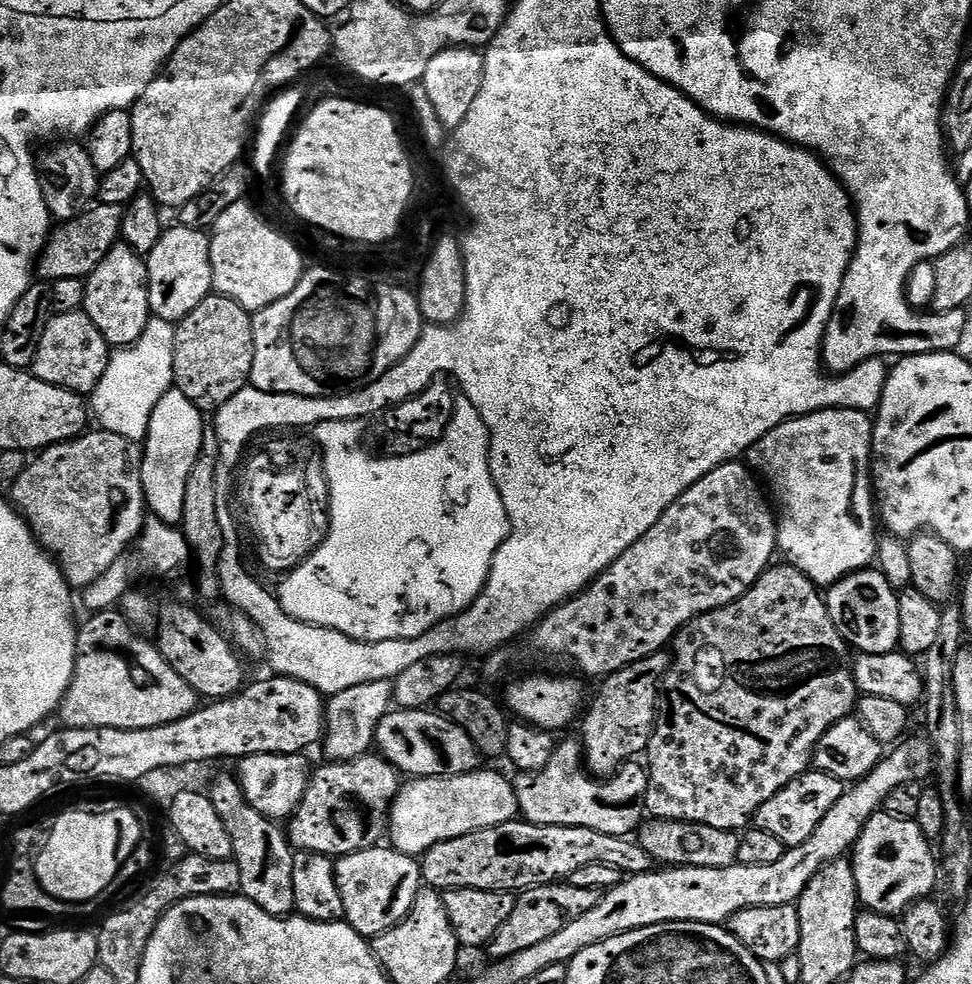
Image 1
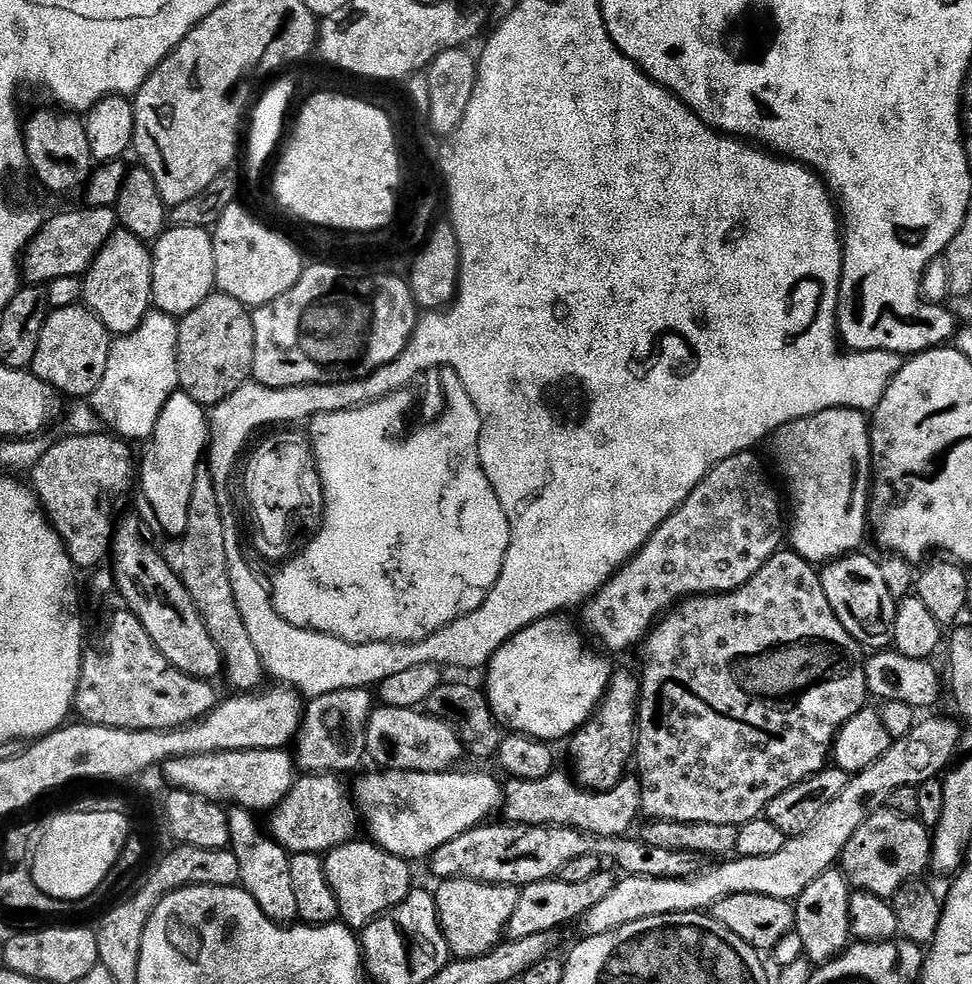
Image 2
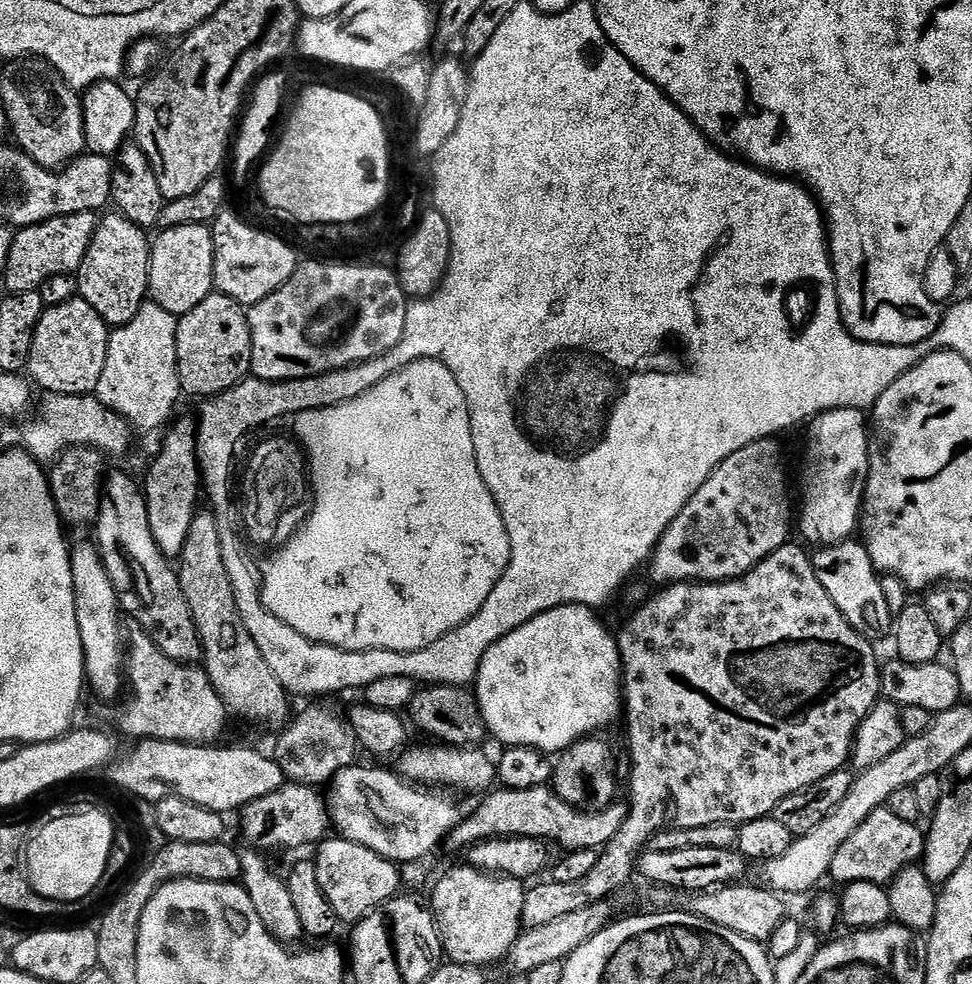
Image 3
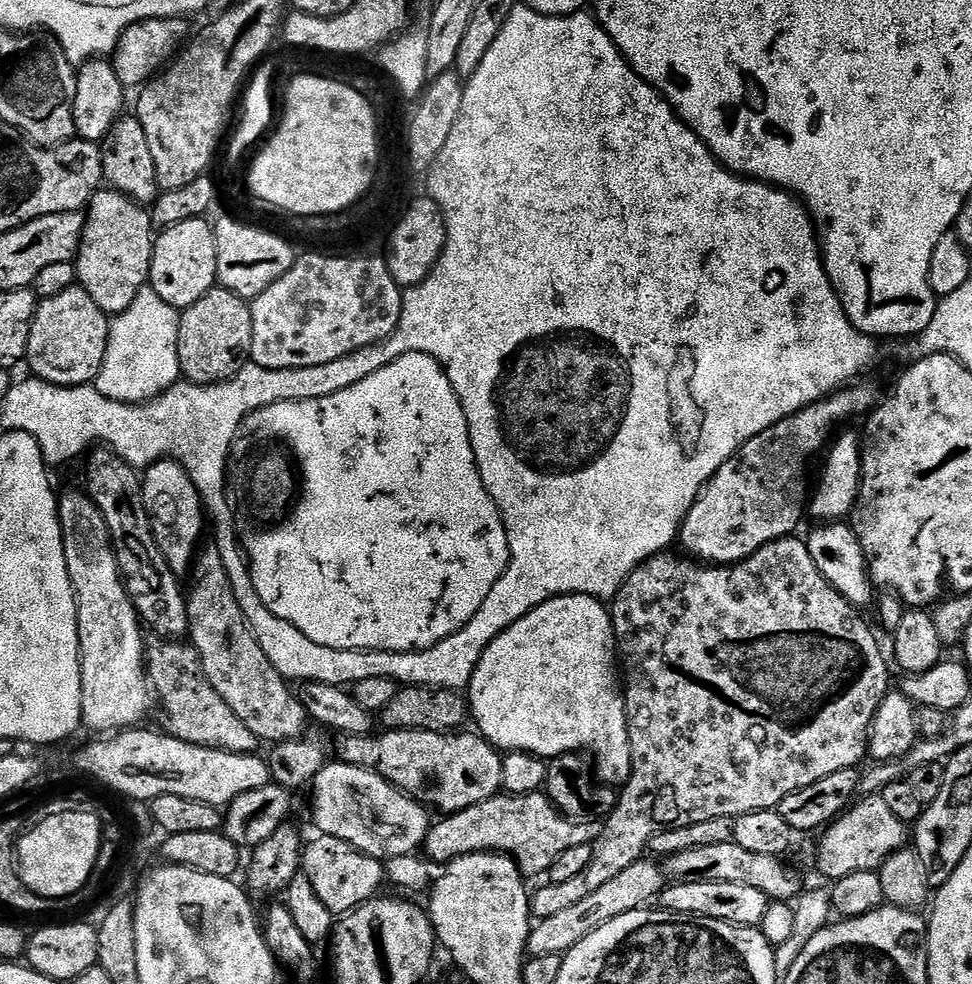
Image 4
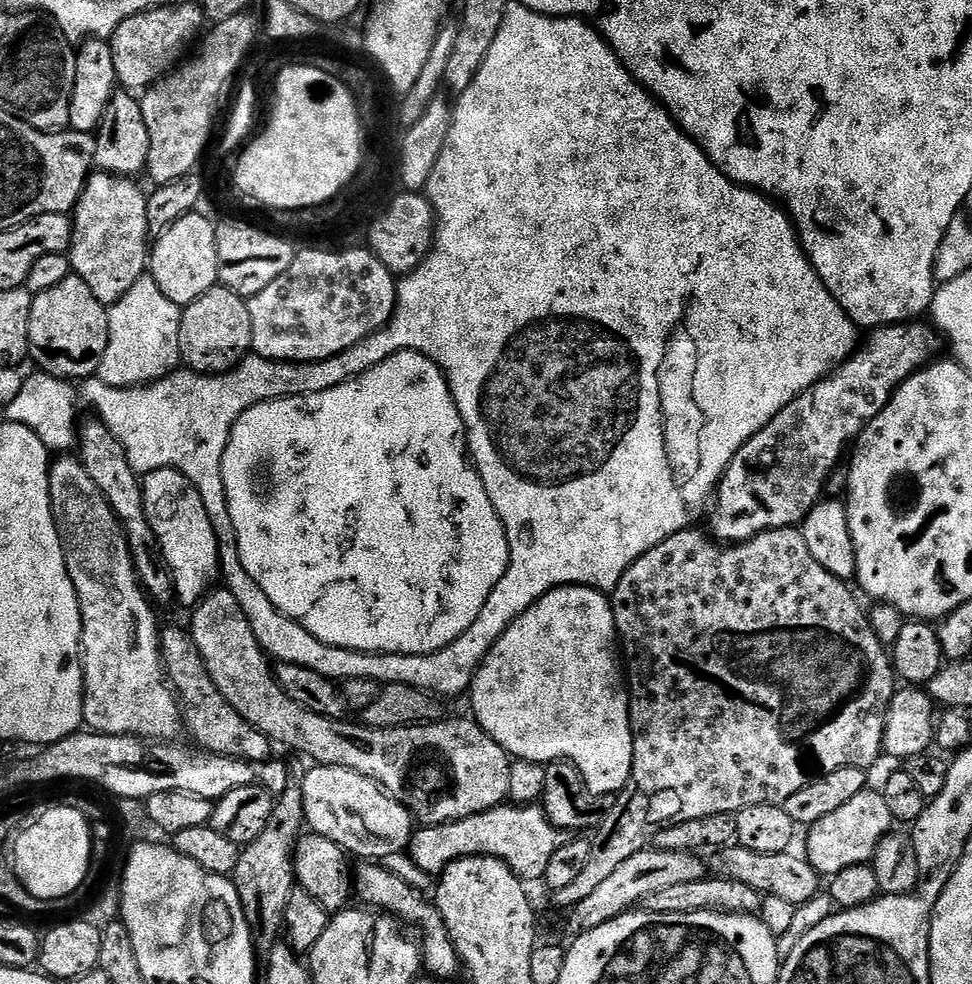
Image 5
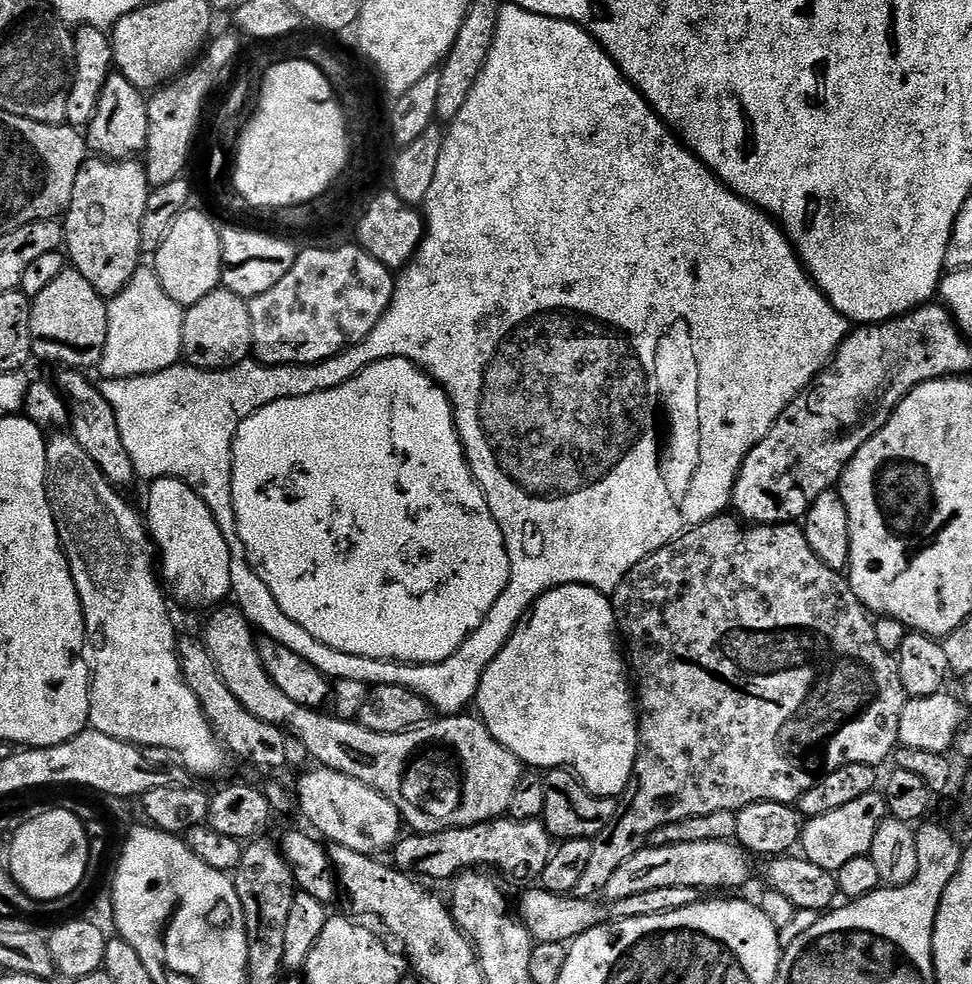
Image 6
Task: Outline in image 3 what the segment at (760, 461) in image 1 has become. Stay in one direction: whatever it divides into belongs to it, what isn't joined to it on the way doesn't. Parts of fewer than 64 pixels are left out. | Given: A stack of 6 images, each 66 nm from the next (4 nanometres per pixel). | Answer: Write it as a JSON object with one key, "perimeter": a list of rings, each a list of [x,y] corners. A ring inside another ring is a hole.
{"perimeter":[[[832,408],[828,412],[821,412],[807,425],[808,441],[804,444],[804,465],[800,468],[800,496],[804,501],[798,504],[798,532],[801,532],[812,546],[823,546],[826,544],[840,544],[841,541],[849,539],[857,531],[860,523],[860,506],[864,503],[864,484],[868,481],[868,438],[870,435],[870,424],[865,413],[858,408]]]}

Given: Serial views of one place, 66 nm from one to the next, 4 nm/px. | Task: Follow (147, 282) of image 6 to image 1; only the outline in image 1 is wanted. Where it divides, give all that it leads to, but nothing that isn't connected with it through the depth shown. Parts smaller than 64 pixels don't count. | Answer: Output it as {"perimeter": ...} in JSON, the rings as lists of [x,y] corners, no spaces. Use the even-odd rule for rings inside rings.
{"perimeter":[[[153,318],[146,330],[142,330],[142,338],[138,338],[138,342],[129,348],[117,348],[109,355],[106,374],[102,374],[98,386],[90,394],[91,415],[103,431],[122,434],[122,438],[137,442],[147,438],[154,406],[158,406],[158,402],[162,402],[162,394],[174,386],[175,337],[175,324]]]}

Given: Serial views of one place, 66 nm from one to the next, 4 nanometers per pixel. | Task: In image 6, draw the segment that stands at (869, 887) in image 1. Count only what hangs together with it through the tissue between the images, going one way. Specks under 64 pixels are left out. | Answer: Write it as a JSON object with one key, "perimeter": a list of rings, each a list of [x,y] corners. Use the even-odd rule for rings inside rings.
{"perimeter":[[[879,791],[862,794],[862,798],[841,806],[839,810],[830,810],[830,814],[807,817],[800,830],[799,851],[805,860],[814,862],[814,866],[822,866],[822,870],[837,874],[846,862],[868,855],[874,834],[878,834],[878,826],[887,816],[888,803]]]}

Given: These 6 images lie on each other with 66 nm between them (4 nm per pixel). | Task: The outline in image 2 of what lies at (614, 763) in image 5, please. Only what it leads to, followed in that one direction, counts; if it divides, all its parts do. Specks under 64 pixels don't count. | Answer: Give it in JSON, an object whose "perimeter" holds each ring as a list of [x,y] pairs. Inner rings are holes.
{"perimeter":[[[547,616],[526,626],[496,651],[487,666],[486,695],[492,713],[513,733],[545,742],[571,737],[596,713],[612,680],[609,657],[588,648],[585,633],[564,618]]]}

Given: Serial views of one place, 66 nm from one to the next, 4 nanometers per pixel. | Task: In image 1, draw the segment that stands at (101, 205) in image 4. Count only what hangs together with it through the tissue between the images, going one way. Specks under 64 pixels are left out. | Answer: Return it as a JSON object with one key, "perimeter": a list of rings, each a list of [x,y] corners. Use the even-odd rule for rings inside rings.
{"perimeter":[[[118,242],[86,277],[84,285],[86,298],[82,311],[88,315],[90,322],[94,322],[94,326],[98,326],[102,338],[106,338],[113,349],[129,348],[134,342],[138,342],[138,338],[142,338],[142,330],[146,330],[149,320],[153,319],[148,301],[148,266],[143,255],[136,253],[128,244]]]}

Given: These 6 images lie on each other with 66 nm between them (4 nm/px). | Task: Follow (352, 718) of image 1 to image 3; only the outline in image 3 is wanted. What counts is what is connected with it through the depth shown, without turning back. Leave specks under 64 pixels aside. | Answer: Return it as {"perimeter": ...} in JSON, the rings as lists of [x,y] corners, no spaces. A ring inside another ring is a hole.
{"perimeter":[[[312,702],[305,712],[291,717],[290,723],[276,740],[274,759],[280,764],[285,777],[300,778],[307,770],[308,764],[336,764],[335,766],[352,766],[357,763],[358,741],[352,732],[352,725],[343,715],[332,708],[323,708],[323,703]]]}

